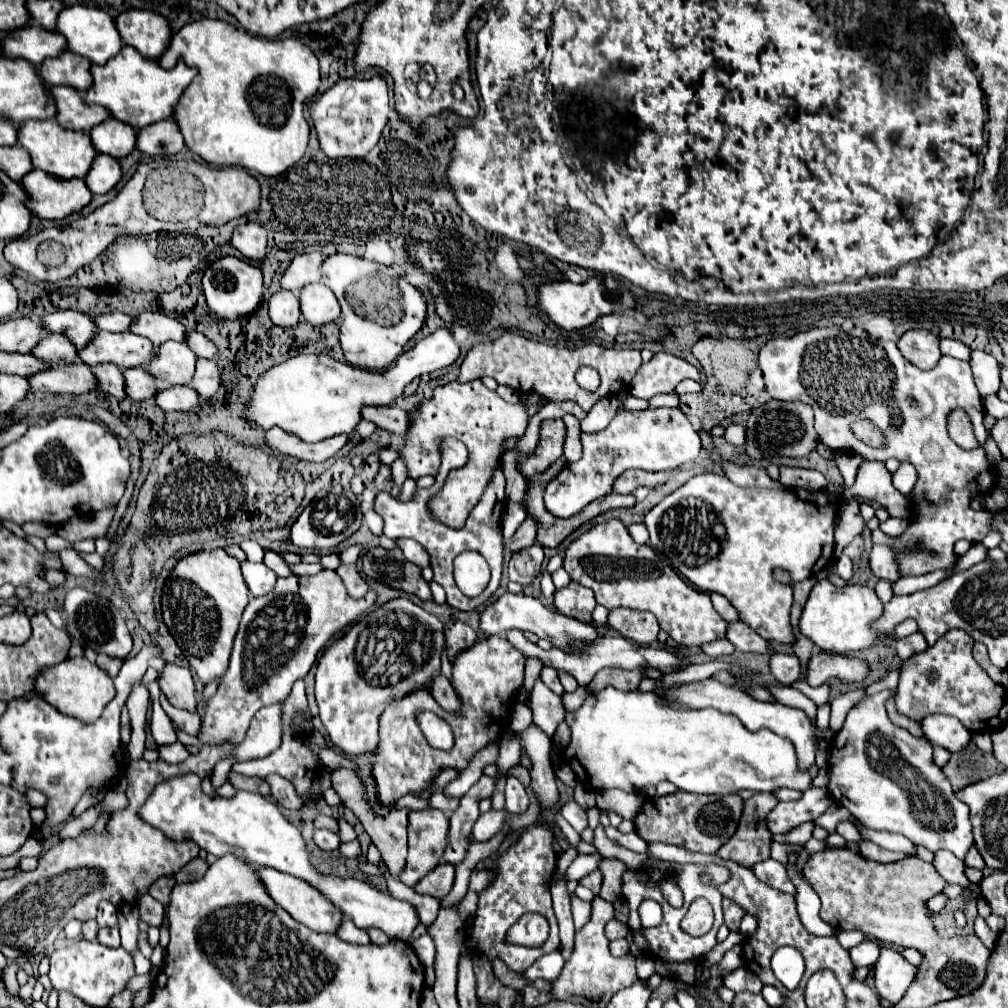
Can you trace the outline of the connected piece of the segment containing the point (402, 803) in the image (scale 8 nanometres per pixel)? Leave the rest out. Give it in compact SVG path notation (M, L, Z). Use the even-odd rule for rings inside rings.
M408 794L400 798L396 802L396 804L393 805L394 809L403 809L405 807L411 811L419 811L427 809L429 808L429 800L424 800L422 798L413 796L412 794Z

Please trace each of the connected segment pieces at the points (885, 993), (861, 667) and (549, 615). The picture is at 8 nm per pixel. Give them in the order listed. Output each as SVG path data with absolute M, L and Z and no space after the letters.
M880 951L880 957L874 965L874 987L884 1001L892 1005L898 1003L904 997L908 985L914 981L914 977L916 967L906 963L898 951Z
M818 651L810 659L806 681L812 687L818 687L832 677L846 683L864 683L870 677L870 671L872 671L870 665L860 657L846 657L828 651Z
M504 593L496 603L488 605L480 617L480 635L482 637L490 637L490 635L502 635L508 629L520 629L520 631L532 631L536 633L540 639L548 639L554 647L562 647L566 649L570 643L586 643L596 639L596 629L588 623L576 621L572 617L560 615L556 611L550 611L548 607L544 607L538 599L528 597L528 595L514 595L514 593Z

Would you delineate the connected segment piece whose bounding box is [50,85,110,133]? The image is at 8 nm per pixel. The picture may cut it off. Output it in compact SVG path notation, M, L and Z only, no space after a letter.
M58 85L52 87L50 93L58 107L56 121L66 129L88 133L96 123L104 123L104 119L110 117L104 107L88 107L88 103L84 103L84 95L74 87Z

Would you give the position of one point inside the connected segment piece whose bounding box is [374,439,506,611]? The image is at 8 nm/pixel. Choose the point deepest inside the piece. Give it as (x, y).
(411, 518)

